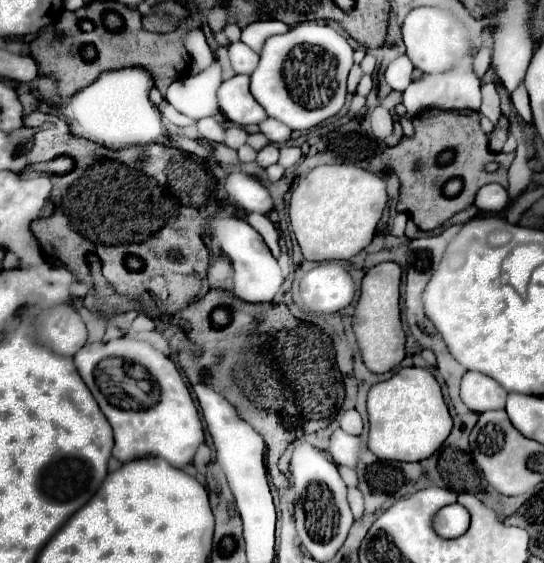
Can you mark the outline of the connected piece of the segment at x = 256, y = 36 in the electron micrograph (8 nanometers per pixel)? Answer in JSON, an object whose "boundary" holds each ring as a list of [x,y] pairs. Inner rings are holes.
{"boundary":[[[252,22],[242,30],[242,42],[250,44],[250,48],[254,52],[260,52],[266,38],[274,36],[274,34],[282,34],[286,32],[290,26],[282,24],[282,22]]]}

